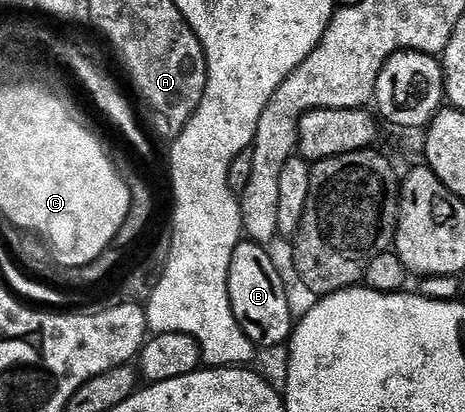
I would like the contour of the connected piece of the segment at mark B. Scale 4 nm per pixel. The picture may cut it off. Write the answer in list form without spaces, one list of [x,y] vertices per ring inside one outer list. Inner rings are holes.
[[[240,241],[237,249],[233,249],[233,259],[229,265],[227,278],[227,292],[233,317],[237,317],[237,325],[241,325],[243,335],[249,337],[249,341],[254,343],[256,348],[283,345],[290,340],[293,318],[285,285],[282,284],[281,275],[273,266],[264,244]]]

